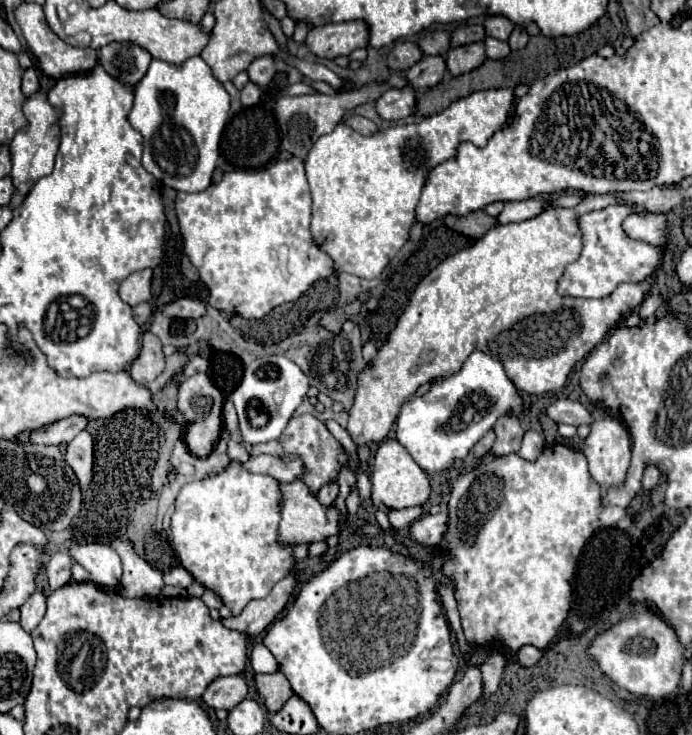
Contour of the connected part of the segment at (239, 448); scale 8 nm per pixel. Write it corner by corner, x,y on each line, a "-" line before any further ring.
230,439
227,443
227,455
231,460
246,462
249,459
249,453
244,448
243,443
236,443

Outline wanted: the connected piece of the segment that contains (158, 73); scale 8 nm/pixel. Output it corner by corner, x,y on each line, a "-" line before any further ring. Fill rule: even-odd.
193,56
183,64
153,60
147,74
135,88
135,104
129,122
143,136
143,168
159,182
173,190
199,192
211,184
211,176
219,158
219,142
229,118
229,94
213,76
211,68
201,56

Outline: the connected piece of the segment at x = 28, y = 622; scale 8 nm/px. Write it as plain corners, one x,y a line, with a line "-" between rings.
35,592
31,594
31,598
21,606
21,620
19,624
27,630
27,632
33,632
35,626
41,622
45,614
45,596
43,592

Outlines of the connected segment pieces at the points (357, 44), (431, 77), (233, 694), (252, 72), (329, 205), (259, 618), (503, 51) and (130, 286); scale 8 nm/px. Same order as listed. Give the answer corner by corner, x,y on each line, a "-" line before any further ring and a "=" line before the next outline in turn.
363,22
323,24
309,30
305,46
319,58
349,56
355,48
365,48
369,40
367,26
=
425,56
405,72
405,78
413,88
435,86
445,76
445,70
447,66
441,56
=
225,676
211,682
203,694
203,702
215,710
233,710
247,696
247,684
243,676
=
267,56
267,58
257,58
257,60
249,66
247,72
249,72
249,80
251,80
251,82
255,82
255,84
261,86
261,88
265,88
265,86
271,82
273,74
275,74
275,62
273,62
271,56
=
483,90
473,92
467,98
455,100
447,110
423,118
419,124
403,124
379,130
371,136
361,136
345,124
337,124
331,134
319,136
305,158
305,172
313,198
311,234
313,240
333,258
339,272
349,272
359,278
377,278
389,260
409,240
409,230
415,224
415,206
419,204
421,190
429,178
429,172
457,156
461,142
471,142
483,148
487,140
505,124
513,102
513,90
=
289,572
281,582
273,586
273,590
261,598
261,600
251,600
243,614
239,618
225,618
223,624
231,630
239,630
247,636
257,636
265,628
269,628
283,612
287,606
289,598
293,596
293,590
297,586
297,578
293,572
=
487,36
485,38
485,46
487,46
487,58
499,60
499,58
505,58
509,54
509,44
507,42
501,42
497,38
=
145,268
125,278
119,286
119,296
123,298
123,302
127,302
129,306
149,302
151,300
151,276
153,276
153,270

